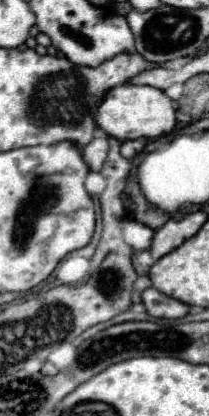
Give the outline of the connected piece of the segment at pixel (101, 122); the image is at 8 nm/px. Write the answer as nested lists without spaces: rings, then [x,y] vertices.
[[[120,84],[104,94],[104,100],[98,104],[94,114],[94,124],[116,140],[136,140],[142,136],[158,138],[172,132],[176,124],[176,104],[170,102],[162,90],[154,90],[152,86]]]

